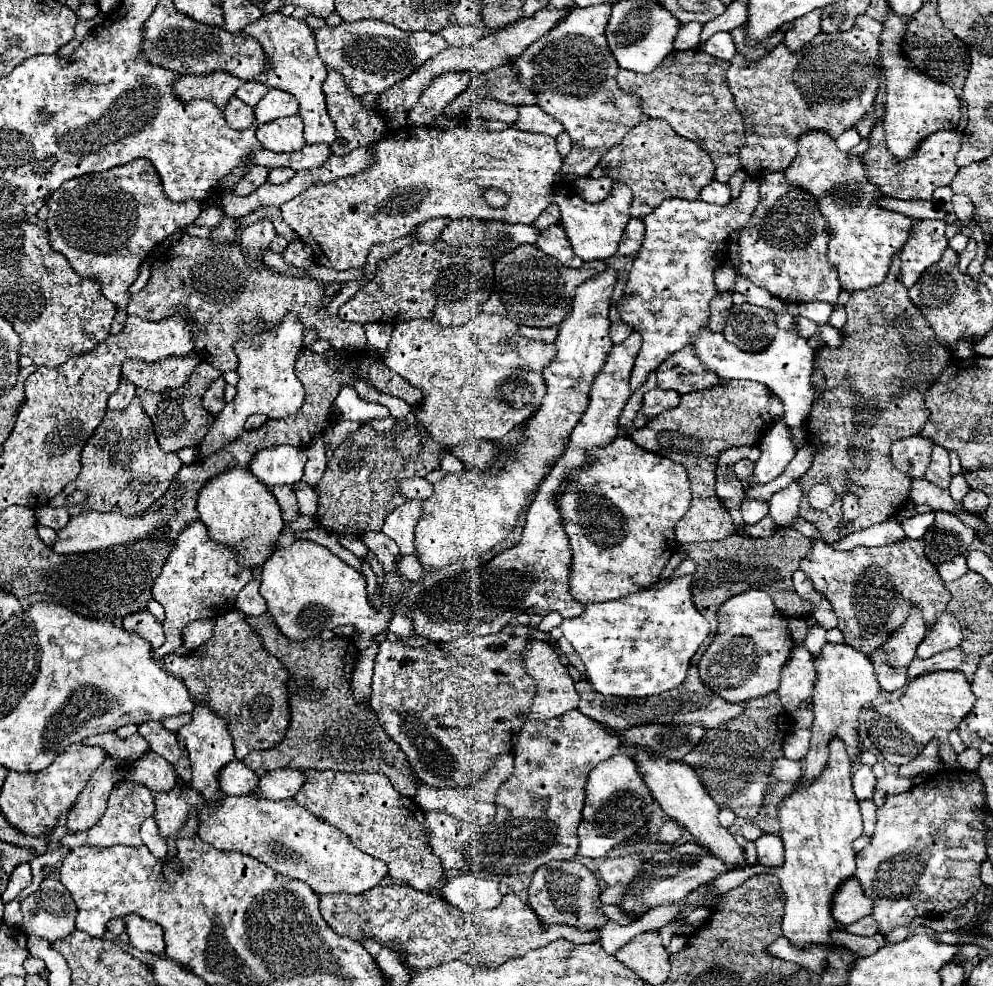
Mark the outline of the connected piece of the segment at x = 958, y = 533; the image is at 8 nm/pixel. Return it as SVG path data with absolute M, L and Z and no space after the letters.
M936 512L934 524L928 528L928 534L924 534L926 558L932 564L946 562L958 554L964 554L974 538L976 532L968 524L948 512Z

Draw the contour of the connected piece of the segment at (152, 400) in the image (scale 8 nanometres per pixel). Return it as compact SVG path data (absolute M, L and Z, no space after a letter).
M202 360L198 368L192 372L190 382L184 386L178 386L174 390L162 390L162 394L150 394L146 390L136 390L136 394L142 398L146 414L154 422L156 438L164 452L178 452L180 448L198 446L198 442L204 438L204 434L214 422L214 416L202 406L202 396L218 376L222 376L222 372L214 370L210 362Z

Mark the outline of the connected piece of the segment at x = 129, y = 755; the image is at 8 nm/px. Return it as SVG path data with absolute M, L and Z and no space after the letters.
M114 732L112 734L102 734L102 736L92 736L84 740L86 746L100 746L104 748L112 758L130 764L138 760L144 752L148 752L148 742L140 734L132 734L130 738L122 740Z

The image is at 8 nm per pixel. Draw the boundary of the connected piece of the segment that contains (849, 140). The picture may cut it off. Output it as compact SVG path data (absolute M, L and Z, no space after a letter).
M850 128L850 130L846 130L838 140L836 140L836 144L838 144L838 148L840 150L844 150L844 152L848 152L850 148L854 148L856 144L860 144L860 136L858 136L858 132L854 130L854 128Z

